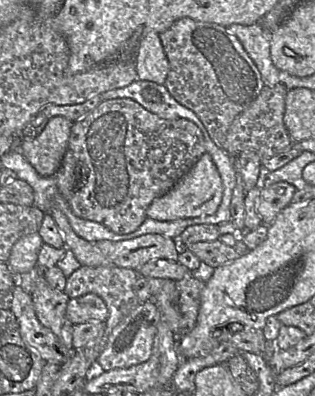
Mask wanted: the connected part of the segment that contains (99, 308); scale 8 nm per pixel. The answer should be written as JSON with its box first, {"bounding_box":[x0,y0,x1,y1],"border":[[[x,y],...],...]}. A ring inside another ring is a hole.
{"bounding_box":[66,293,108,325],"border":[[[94,293],[70,298],[66,308],[66,316],[74,325],[85,322],[105,322],[108,314],[106,303]]]}

